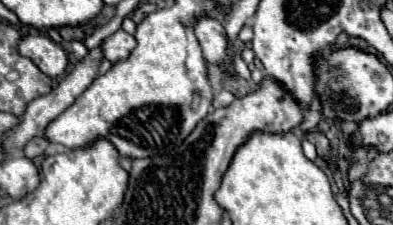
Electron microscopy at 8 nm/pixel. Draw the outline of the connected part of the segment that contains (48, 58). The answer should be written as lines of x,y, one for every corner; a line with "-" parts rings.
24,36
18,44
18,52
30,58
50,78
56,78
56,74
64,74
68,66
64,48
48,36

